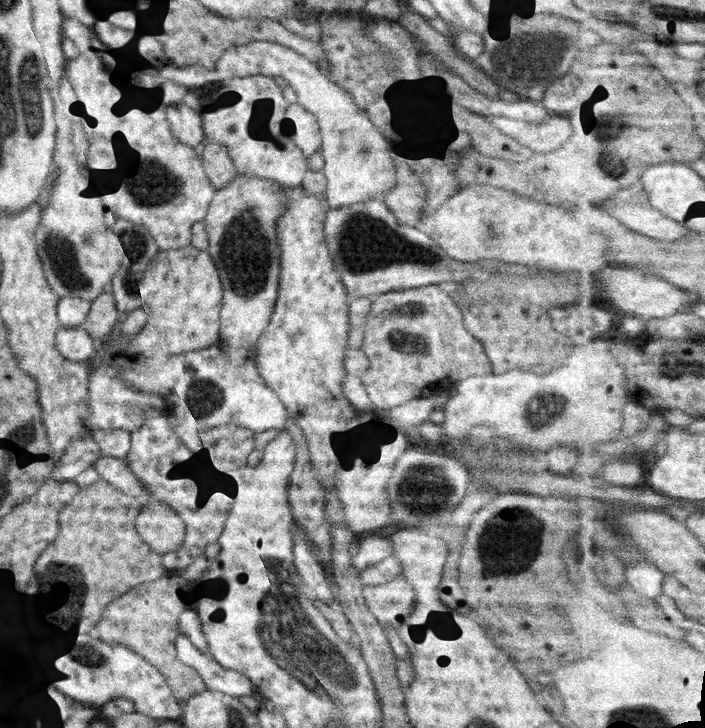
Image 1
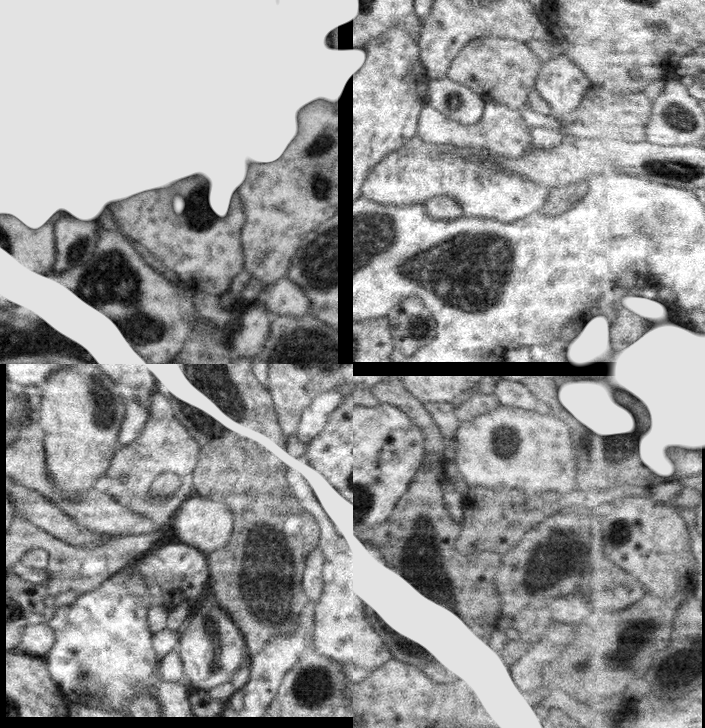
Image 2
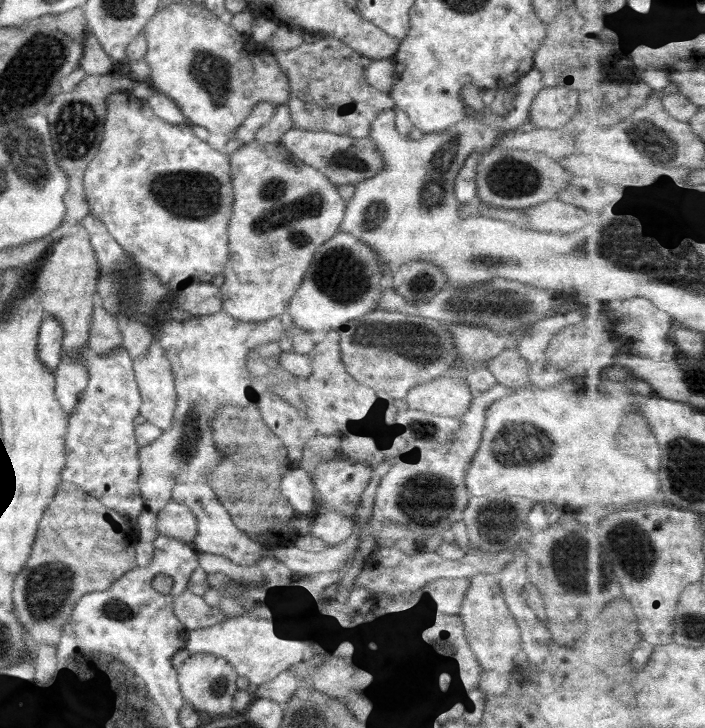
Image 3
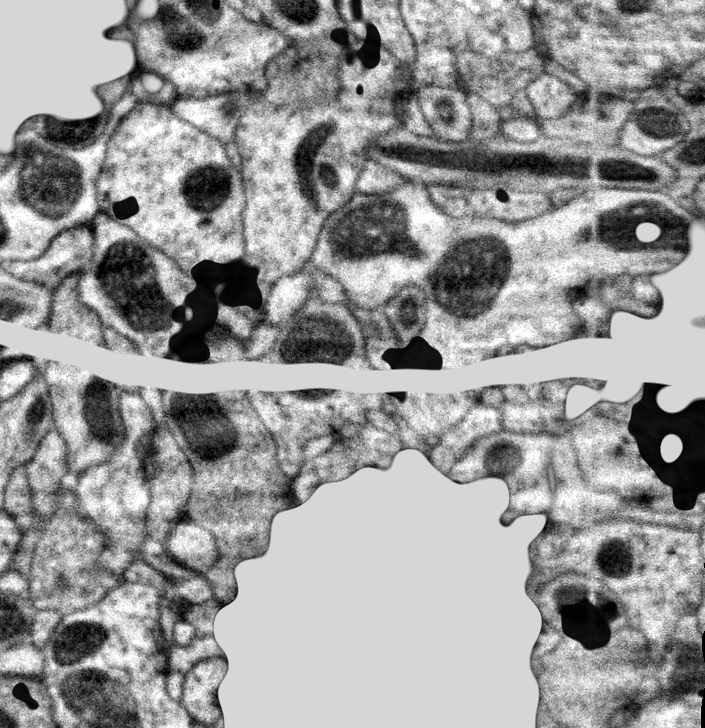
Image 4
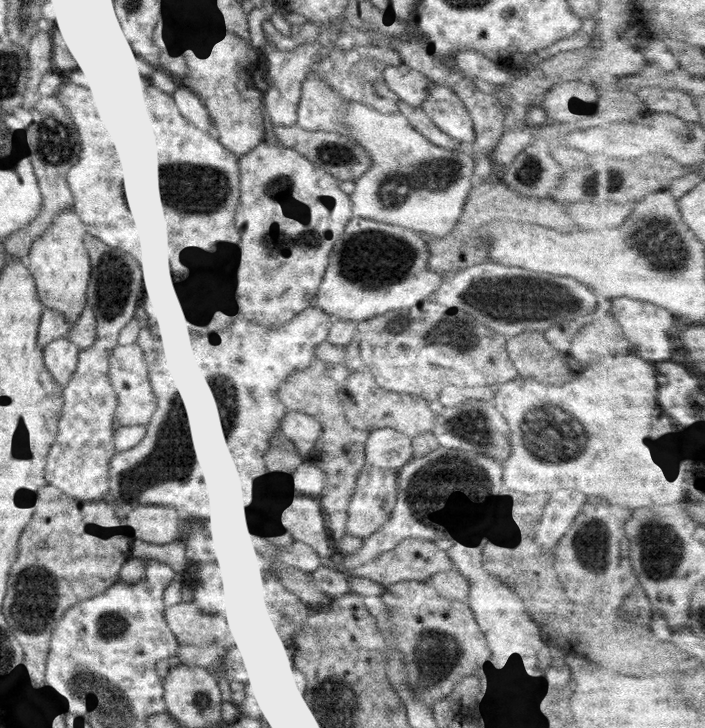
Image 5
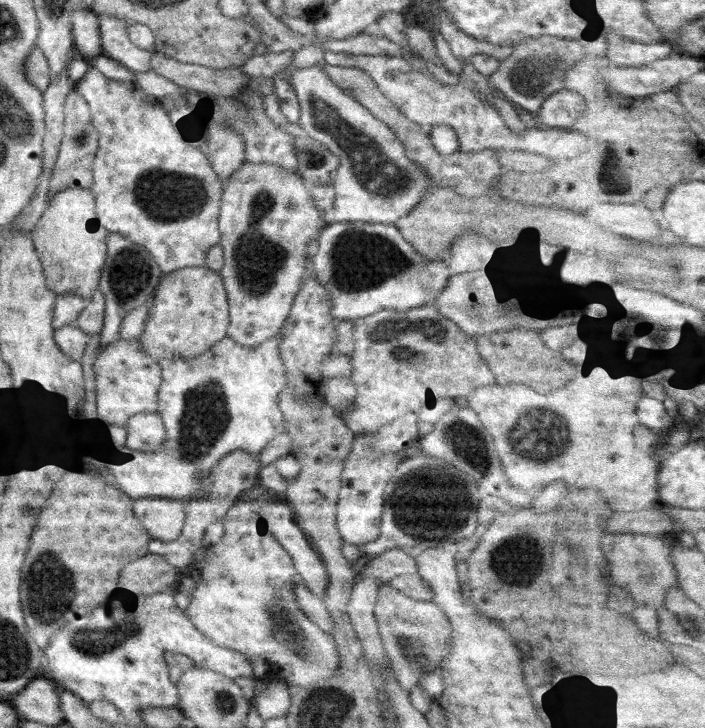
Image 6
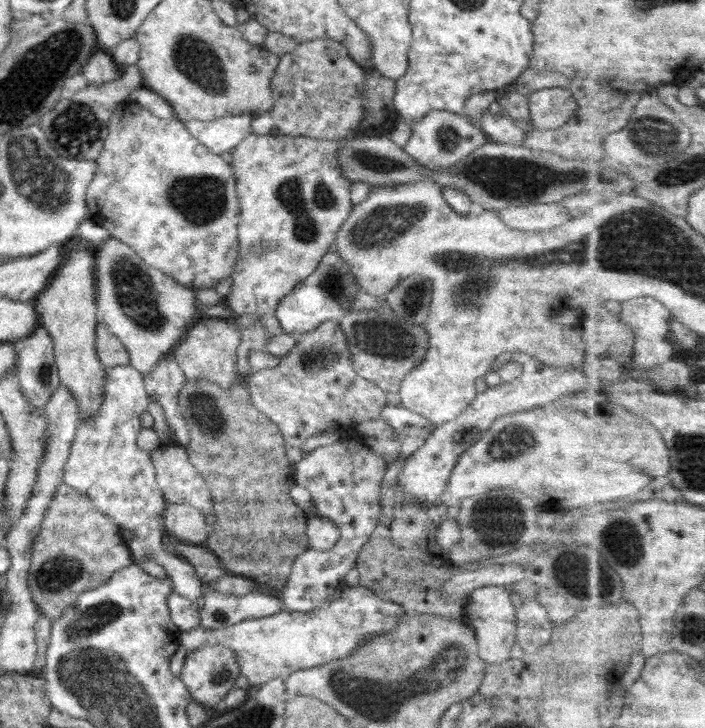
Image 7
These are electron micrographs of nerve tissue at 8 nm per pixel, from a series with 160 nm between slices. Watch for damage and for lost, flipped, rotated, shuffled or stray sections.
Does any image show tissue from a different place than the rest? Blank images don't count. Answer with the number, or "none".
none

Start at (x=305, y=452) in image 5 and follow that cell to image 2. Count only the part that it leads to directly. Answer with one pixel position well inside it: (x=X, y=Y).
(x=303, y=363)

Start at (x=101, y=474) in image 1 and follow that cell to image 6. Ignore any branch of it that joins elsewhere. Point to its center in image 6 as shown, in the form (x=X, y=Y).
(x=225, y=401)

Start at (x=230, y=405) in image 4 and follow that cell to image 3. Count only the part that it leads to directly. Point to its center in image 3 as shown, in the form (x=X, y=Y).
(x=249, y=481)

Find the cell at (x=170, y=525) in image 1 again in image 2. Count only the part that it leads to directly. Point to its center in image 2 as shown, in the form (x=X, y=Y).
(x=197, y=522)

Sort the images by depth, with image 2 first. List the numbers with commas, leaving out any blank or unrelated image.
2, 4, 7, 3, 5, 6, 1

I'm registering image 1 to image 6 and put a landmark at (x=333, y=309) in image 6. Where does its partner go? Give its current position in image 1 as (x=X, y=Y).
(x=326, y=294)

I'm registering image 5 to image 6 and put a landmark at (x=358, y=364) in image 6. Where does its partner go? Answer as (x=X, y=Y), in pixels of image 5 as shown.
(x=382, y=356)

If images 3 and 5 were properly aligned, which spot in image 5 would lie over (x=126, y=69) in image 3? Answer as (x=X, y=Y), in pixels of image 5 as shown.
(x=146, y=62)

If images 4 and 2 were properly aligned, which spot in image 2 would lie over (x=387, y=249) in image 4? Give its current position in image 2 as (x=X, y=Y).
(x=394, y=246)

